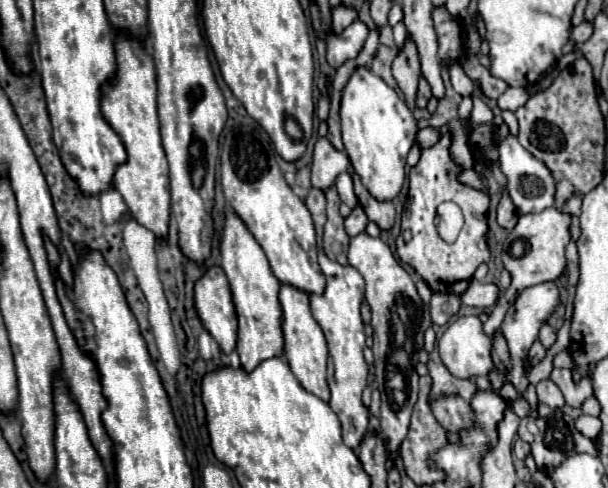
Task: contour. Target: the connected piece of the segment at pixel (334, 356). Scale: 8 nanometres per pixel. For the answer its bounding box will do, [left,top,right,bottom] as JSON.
[305,189,369,449]

